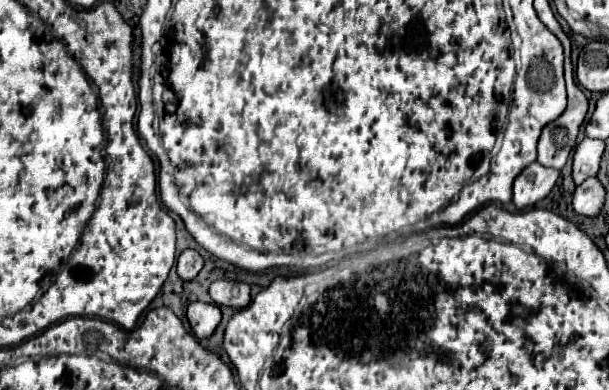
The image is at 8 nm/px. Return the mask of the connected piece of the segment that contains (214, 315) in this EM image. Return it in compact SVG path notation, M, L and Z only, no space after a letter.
M192 303L188 307L188 321L196 339L208 339L220 323L220 307L212 303Z

